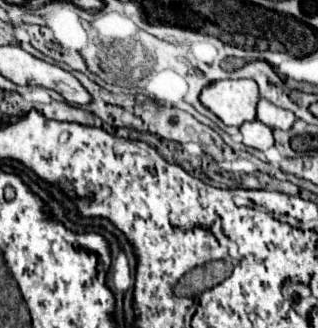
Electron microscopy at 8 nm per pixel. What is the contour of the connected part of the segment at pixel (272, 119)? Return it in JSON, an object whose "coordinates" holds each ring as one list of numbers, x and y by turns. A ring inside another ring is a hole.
{"coordinates":[[266,99,258,101,258,115,256,115,256,119,262,121,264,125,272,127,272,129,290,129,292,123,296,121,294,113,290,113,286,109,280,109,280,107,272,105]]}

